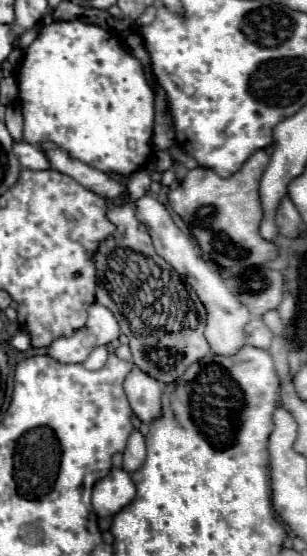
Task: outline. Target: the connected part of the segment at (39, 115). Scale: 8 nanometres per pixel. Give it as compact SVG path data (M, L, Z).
M54 21L42 29L36 41L26 49L18 69L20 109L24 113L24 139L32 145L54 141L82 163L100 169L130 175L138 171L152 153L154 93L146 83L142 65L132 57L112 31L84 21Z

